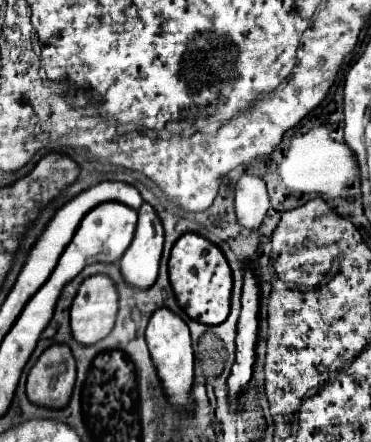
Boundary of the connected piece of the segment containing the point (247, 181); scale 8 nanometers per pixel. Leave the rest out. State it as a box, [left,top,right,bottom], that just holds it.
[235,173,269,231]

